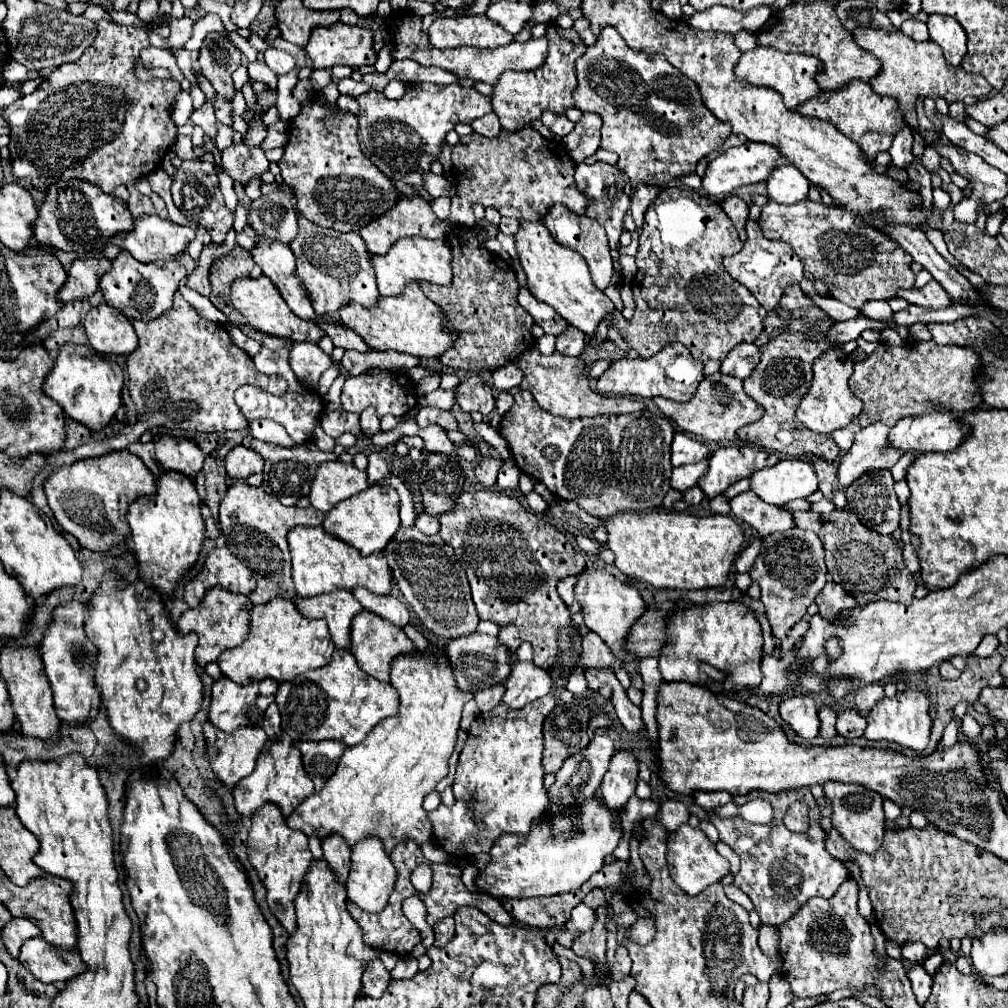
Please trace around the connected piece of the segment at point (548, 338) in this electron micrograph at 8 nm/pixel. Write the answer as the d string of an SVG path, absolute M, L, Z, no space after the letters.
M542 335L542 337L536 341L536 347L538 347L544 355L554 353L554 351L556 351L554 345L556 345L556 337L552 337L552 335Z

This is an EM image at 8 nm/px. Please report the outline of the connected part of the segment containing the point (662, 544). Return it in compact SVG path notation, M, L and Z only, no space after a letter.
M652 511L652 513L618 513L604 521L608 531L608 549L614 551L616 561L614 565L624 573L632 575L656 589L710 589L724 585L728 573L732 571L732 563L742 549L744 535L742 527L730 515L708 515L696 517L686 513L666 513L666 511Z

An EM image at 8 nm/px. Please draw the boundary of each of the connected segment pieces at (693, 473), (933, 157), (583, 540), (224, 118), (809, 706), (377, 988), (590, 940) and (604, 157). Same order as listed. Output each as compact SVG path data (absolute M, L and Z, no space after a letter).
M710 457L702 459L702 463L692 463L692 465L686 465L686 467L678 467L672 471L672 477L670 477L670 483L674 489L678 491L686 491L690 489L692 485L698 483L698 479L702 475L706 475L706 467L708 467L708 461Z
M926 149L924 153L922 153L922 167L926 167L930 173L936 173L936 175L940 175L942 177L942 181L948 185L948 183L952 183L950 181L950 175L942 169L942 165L940 165L940 157L936 155L936 151L934 149Z
M578 535L576 541L578 541L578 548L581 551L584 553L590 553L590 555L594 555L594 557L600 557L600 553L602 553L602 549L604 549L602 543L588 539L586 535Z
M216 97L216 117L218 117L218 121L230 125L230 109L232 107L230 107L228 101L224 101L222 97Z
M794 695L780 703L782 719L804 739L814 739L820 731L818 707L810 695Z
M374 961L368 965L368 969L364 971L364 977L362 977L362 987L366 989L364 993L368 997L382 997L388 983L390 983L390 973L384 969L382 961Z
M606 907L596 909L598 921L590 933L582 933L574 943L572 951L578 957L588 957L592 963L606 963L606 923L610 913Z
M599 148L597 152L592 155L592 157L586 157L586 159L584 159L584 163L596 163L596 161L604 161L610 165L616 165L617 160L618 156L615 153Z

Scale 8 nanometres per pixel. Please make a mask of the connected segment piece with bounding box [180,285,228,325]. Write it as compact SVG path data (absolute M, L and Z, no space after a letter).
M182 285L182 287L180 287L180 293L182 293L182 297L184 297L184 299L198 311L198 315L202 315L204 319L210 319L210 321L214 321L214 323L222 323L222 325L228 321L226 315L224 315L222 311L218 311L218 309L210 303L210 299L204 297L204 295L200 295L198 291L194 291L194 289Z

